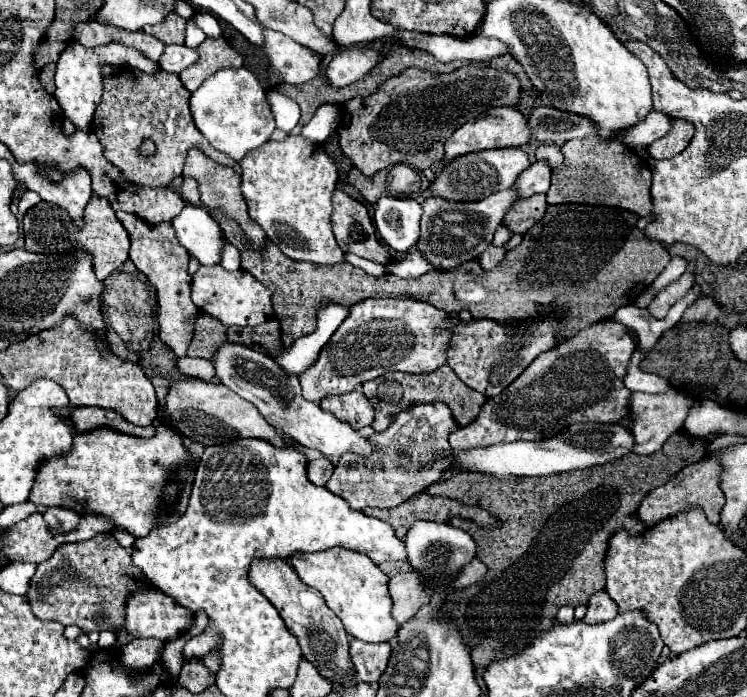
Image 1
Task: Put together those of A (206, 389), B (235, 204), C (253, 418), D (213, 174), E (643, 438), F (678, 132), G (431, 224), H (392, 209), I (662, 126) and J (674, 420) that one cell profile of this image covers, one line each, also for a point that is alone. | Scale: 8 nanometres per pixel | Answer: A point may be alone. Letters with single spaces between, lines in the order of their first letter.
A C
B D
E J
F
G
H
I

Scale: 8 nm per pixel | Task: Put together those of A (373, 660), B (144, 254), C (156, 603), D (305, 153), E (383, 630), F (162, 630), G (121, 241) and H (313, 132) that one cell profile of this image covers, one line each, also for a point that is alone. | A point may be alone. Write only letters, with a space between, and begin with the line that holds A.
A
B
C F
D
E
G
H

